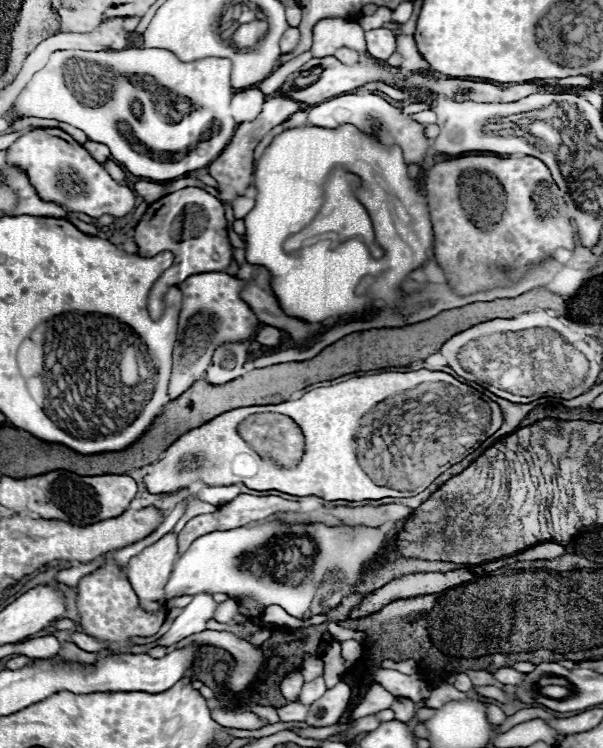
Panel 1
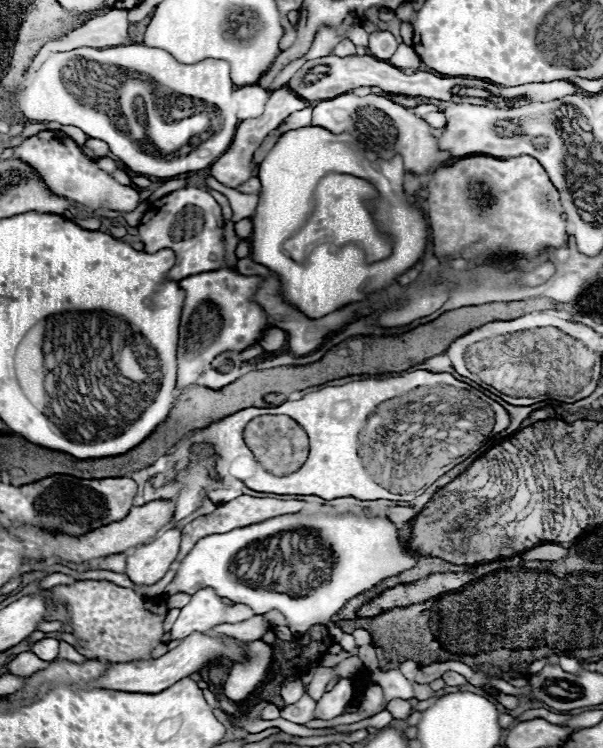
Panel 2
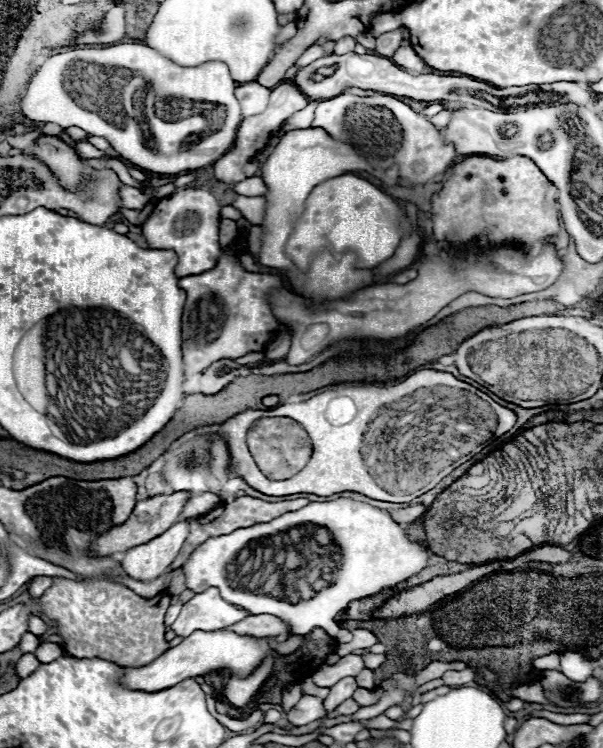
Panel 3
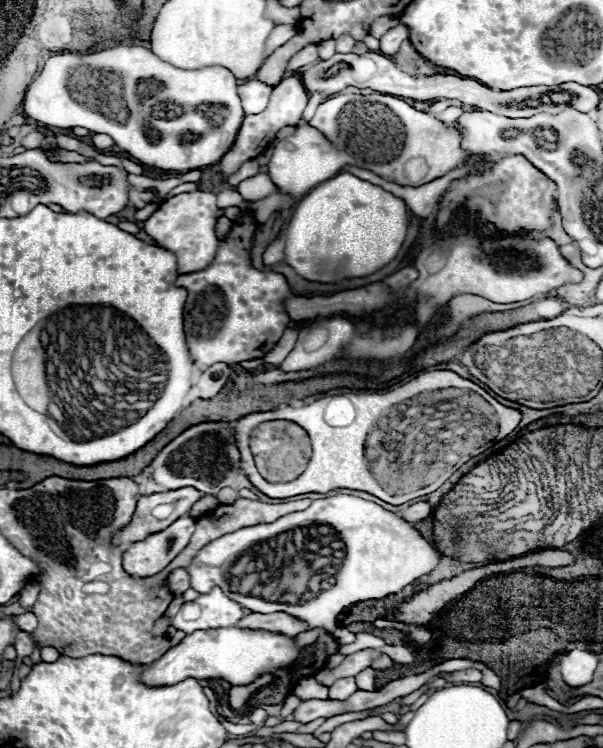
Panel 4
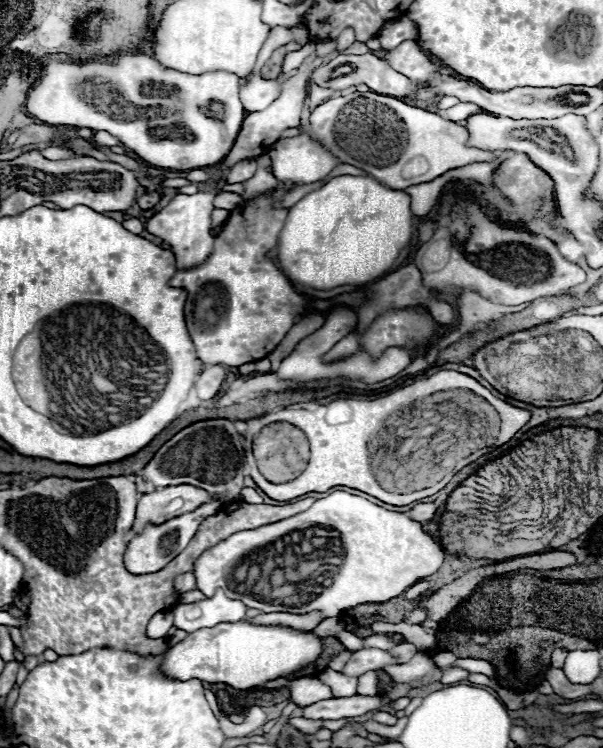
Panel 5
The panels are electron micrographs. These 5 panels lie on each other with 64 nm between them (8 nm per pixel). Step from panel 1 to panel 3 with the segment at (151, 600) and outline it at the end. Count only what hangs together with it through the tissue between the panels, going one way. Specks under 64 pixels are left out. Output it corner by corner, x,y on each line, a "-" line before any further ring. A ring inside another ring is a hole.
184,520
174,524
154,540
130,548
122,558
122,566
126,574
142,582
150,582
162,576
178,556
186,536
188,536
188,522

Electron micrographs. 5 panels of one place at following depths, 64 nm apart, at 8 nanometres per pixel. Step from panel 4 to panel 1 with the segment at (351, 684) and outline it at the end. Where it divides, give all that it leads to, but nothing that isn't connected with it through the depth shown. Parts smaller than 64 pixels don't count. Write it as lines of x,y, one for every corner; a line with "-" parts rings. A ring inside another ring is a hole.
338,682
334,688
328,688
322,698
310,704
310,710
304,722
314,728
338,724
348,708
350,698
352,698
350,686
346,682

